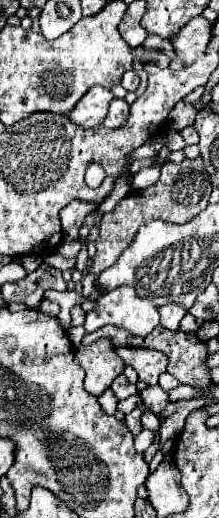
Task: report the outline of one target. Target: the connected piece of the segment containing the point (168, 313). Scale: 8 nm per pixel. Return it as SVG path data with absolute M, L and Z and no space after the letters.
M167 303L167 305L159 307L159 315L161 315L161 325L165 329L177 331L179 329L179 321L183 319L185 311L181 311L181 307L177 307L175 303Z

